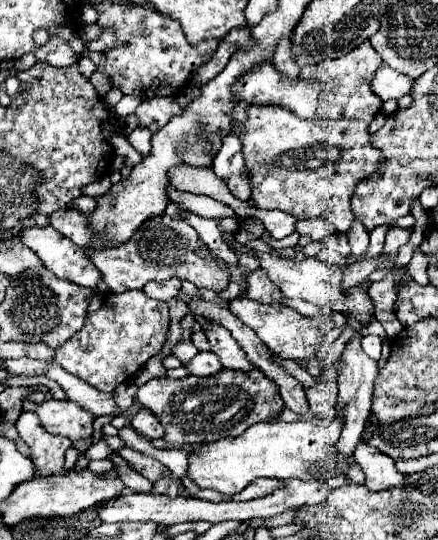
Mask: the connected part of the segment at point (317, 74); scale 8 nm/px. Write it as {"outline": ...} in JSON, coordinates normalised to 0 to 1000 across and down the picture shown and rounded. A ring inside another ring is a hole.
{"outline":[[[831,78],[826,85],[808,89],[804,96],[795,96],[795,100],[790,100],[790,104],[781,104],[781,107],[767,107],[767,111],[744,111],[744,115],[731,115],[731,119],[721,119],[721,122],[694,122],[694,148],[683,144],[678,148],[685,148],[685,152],[712,152],[717,159],[726,159],[726,200],[721,200],[721,207],[717,207],[717,211],[721,211],[721,219],[694,219],[694,222],[826,222],[826,226],[845,230],[845,226],[854,222],[854,215],[872,207],[872,193],[877,193],[877,189],[872,189],[872,185],[868,185],[868,181],[849,170],[849,159],[845,159],[845,156],[849,156],[849,144],[854,144],[854,133],[858,133],[858,130],[868,130],[872,122],[877,122],[877,111],[858,100],[858,93],[849,89],[849,81],[845,81],[845,78]]]}

